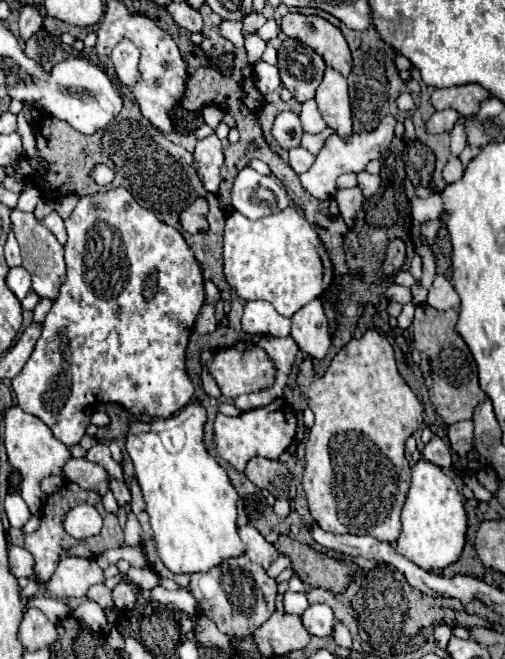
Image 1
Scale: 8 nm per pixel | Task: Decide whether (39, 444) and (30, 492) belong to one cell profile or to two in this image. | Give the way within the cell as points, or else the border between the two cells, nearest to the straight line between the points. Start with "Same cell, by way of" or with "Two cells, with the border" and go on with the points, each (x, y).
Same cell, by way of (43, 463)

